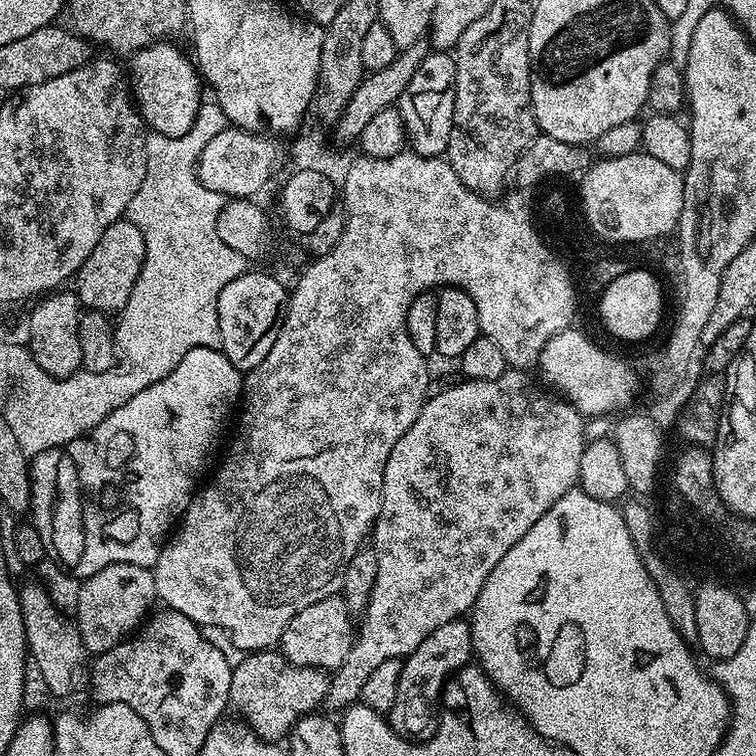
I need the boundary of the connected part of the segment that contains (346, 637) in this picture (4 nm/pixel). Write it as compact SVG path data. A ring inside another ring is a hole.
M337 594L330 598L322 598L322 602L314 602L314 606L306 606L306 610L294 614L294 618L280 635L278 648L292 664L334 670L342 666L346 654L350 654L353 639L353 613L349 612L343 595Z

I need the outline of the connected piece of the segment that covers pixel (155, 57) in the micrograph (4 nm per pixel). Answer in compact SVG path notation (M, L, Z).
M157 42L132 53L130 57L130 91L140 118L152 132L163 136L186 134L194 126L202 103L202 77L193 57L189 53L187 56L178 45L172 43L176 42Z

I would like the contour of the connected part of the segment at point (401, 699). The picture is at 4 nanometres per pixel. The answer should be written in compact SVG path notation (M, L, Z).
M467 619L451 620L446 626L438 626L434 634L422 638L422 646L403 657L402 678L398 678L398 694L386 714L388 725L405 740L428 740L440 724L440 707L444 685L448 677L460 671L473 659L472 625Z

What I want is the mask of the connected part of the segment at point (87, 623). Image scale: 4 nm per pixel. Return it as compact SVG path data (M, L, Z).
M112 563L87 577L81 583L74 613L85 651L97 656L121 643L139 627L140 618L156 599L153 571L146 567L134 566L133 563Z

